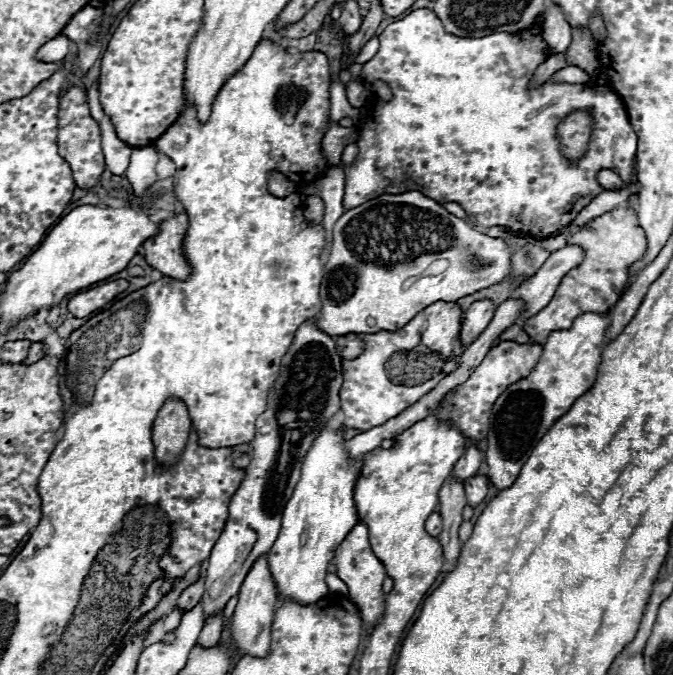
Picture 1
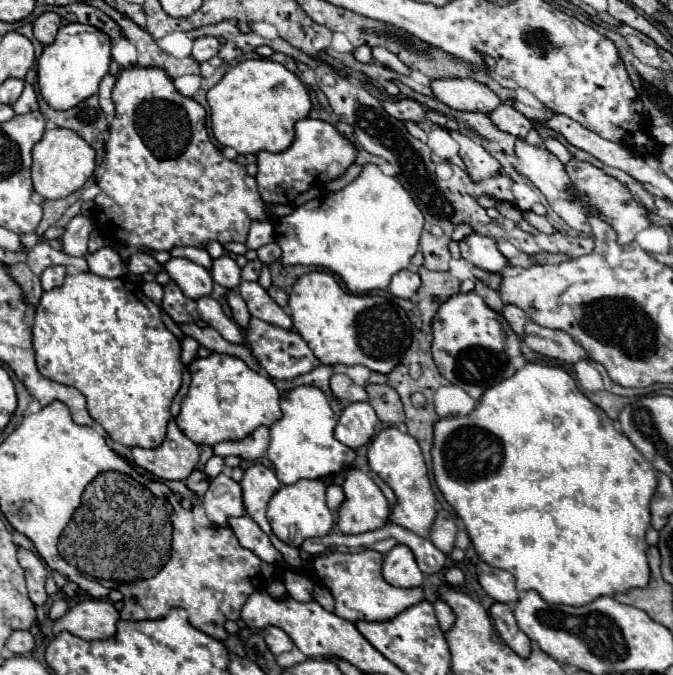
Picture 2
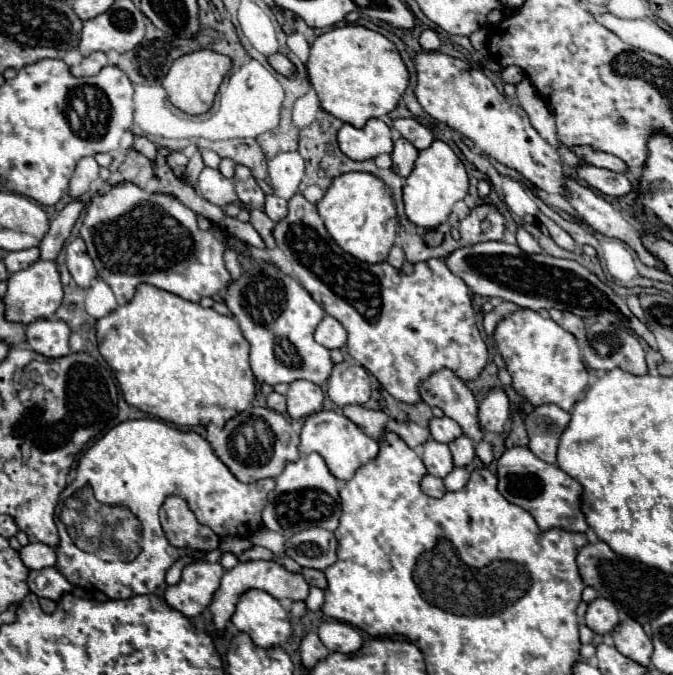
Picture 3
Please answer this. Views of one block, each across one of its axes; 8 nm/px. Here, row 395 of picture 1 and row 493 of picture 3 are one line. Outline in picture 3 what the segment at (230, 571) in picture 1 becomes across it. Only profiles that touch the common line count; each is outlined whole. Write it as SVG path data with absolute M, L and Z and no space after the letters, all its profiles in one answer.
M306 454L296 462L286 464L284 472L276 478L276 488L268 494L268 504L262 510L262 522L268 530L290 538L306 528L326 528L334 532L340 522L340 496L338 480L328 470L320 454Z

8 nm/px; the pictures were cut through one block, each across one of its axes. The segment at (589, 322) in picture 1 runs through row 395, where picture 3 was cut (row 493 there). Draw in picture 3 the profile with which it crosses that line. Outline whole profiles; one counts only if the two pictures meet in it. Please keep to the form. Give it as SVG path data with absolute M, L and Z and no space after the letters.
M508 448L498 460L498 490L506 500L526 508L536 524L546 528L562 528L568 532L586 532L588 522L582 512L582 486L558 466L542 462L530 448Z

